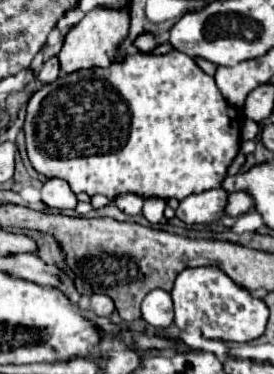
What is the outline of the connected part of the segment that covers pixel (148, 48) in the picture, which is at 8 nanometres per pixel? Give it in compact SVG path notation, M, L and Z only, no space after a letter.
M148 32L136 36L136 40L134 40L134 46L136 46L140 52L152 52L152 50L158 48L160 44L162 44L160 38L158 38L156 34L148 34Z

